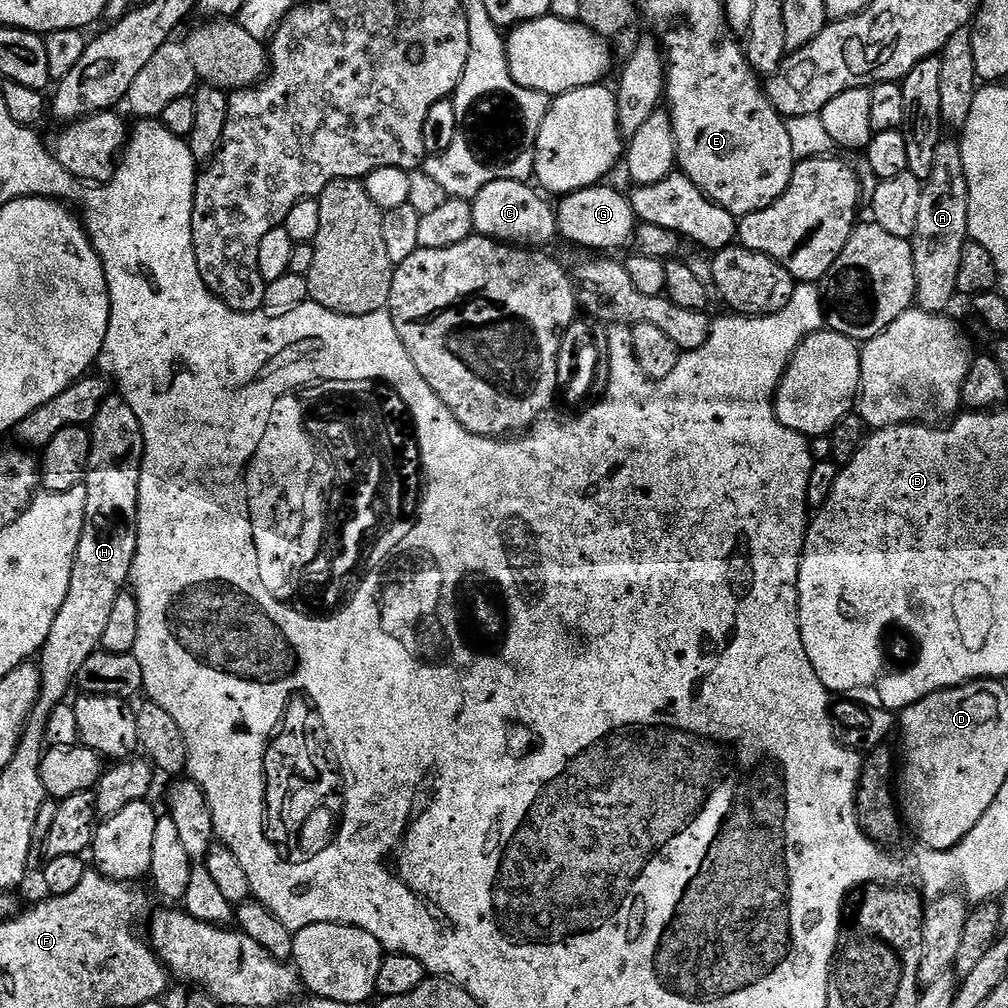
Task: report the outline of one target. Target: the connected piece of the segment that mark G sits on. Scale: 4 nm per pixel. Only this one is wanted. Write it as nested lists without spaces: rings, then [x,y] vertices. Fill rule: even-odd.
[[[607,183],[595,184],[593,188],[583,188],[559,197],[555,205],[556,230],[572,244],[580,248],[593,248],[593,253],[604,254],[607,248],[627,245],[636,232],[637,218],[632,209],[632,201],[616,188],[607,188]]]

